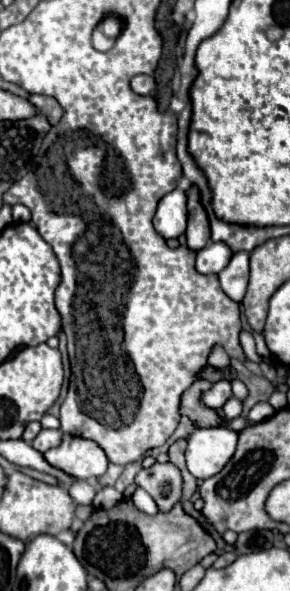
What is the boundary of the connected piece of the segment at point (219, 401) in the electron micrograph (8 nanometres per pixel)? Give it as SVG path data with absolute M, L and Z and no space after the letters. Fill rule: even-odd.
M226 380L216 382L212 386L212 390L208 390L204 394L204 402L216 410L220 410L226 404L226 400L230 400L230 398L232 398L232 388L230 388L230 382L226 382Z

